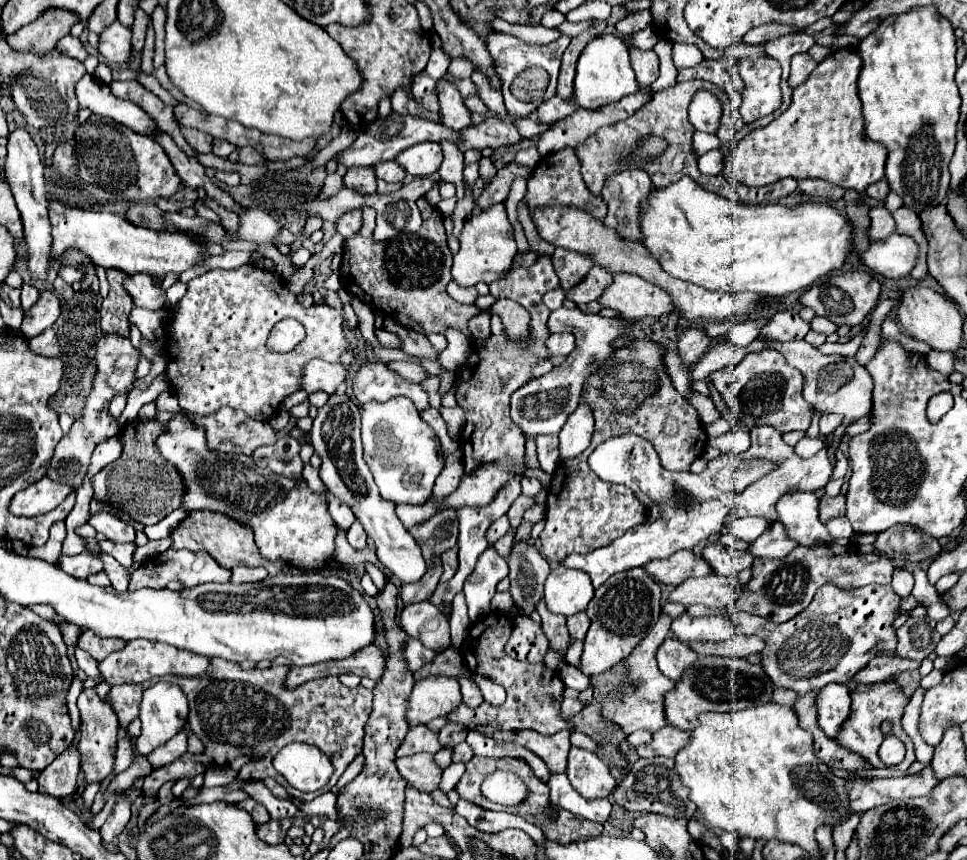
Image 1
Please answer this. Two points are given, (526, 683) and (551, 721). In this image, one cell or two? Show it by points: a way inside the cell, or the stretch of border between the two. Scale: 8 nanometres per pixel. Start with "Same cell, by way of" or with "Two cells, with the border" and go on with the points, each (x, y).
Same cell, by way of (545, 698)

